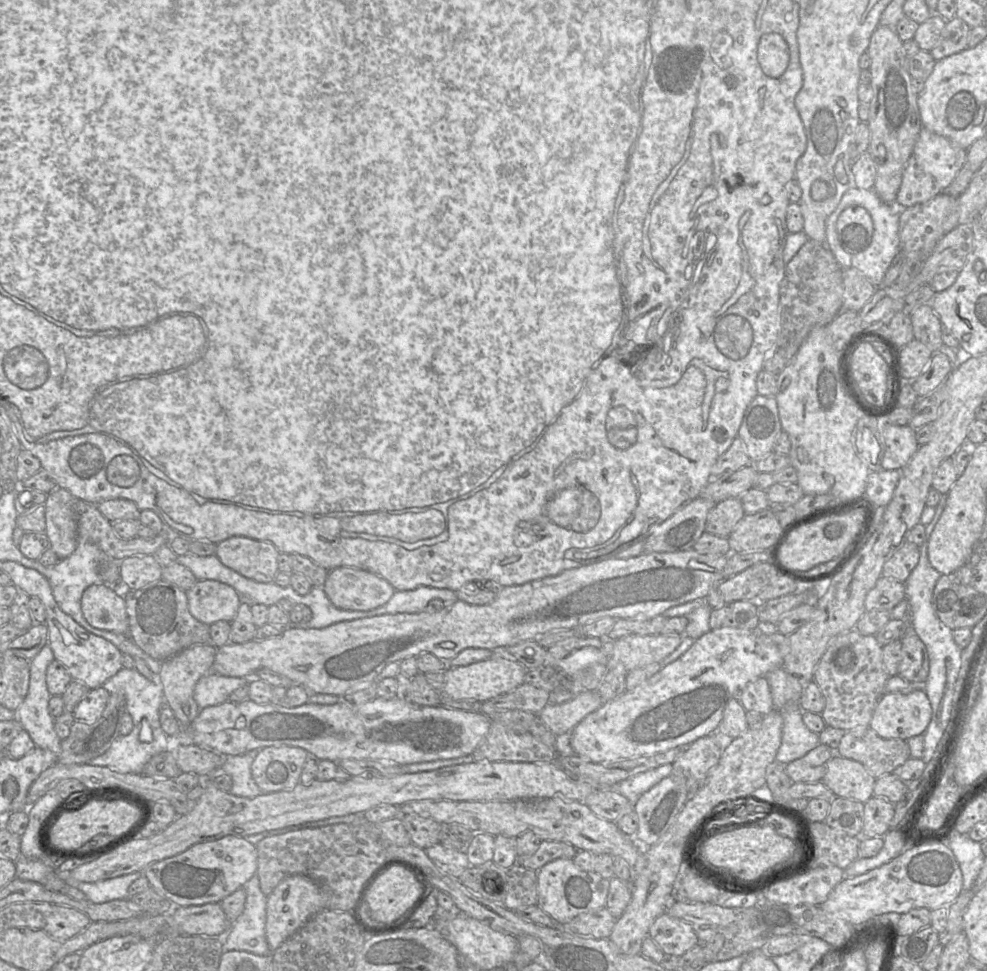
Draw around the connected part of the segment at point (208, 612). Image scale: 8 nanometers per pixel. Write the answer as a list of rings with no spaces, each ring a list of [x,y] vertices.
[[[198,580],[186,595],[191,615],[207,625],[221,620],[231,623],[243,602],[233,587],[216,580]]]

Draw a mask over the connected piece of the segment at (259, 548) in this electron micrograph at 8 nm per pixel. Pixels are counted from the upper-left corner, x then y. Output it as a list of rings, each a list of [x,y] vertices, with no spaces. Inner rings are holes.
[[[234,536],[217,544],[215,555],[227,567],[246,578],[270,583],[278,570],[278,547],[264,540]]]

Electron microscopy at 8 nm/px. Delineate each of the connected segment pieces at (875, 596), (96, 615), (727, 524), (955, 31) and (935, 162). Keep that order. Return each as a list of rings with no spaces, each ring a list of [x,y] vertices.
[[[881,576],[865,598],[865,609],[891,611],[905,598],[905,595],[905,582]]]
[[[94,584],[86,588],[81,598],[81,609],[90,625],[118,634],[129,633],[129,618],[124,598],[112,587]]]
[[[739,497],[719,501],[708,513],[705,532],[728,537],[745,514]]]
[[[958,17],[947,20],[937,44],[929,51],[933,58],[937,61],[967,49],[970,28]]]
[[[923,127],[904,168],[896,202],[901,206],[909,207],[926,202],[944,192],[964,165],[966,158],[966,149]]]

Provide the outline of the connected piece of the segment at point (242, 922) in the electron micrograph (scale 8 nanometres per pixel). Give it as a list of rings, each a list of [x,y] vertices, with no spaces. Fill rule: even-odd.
[[[256,874],[243,885],[243,888],[246,891],[245,908],[231,924],[228,932],[222,936],[223,951],[235,950],[269,955],[271,950],[265,935],[267,896],[260,890]]]

